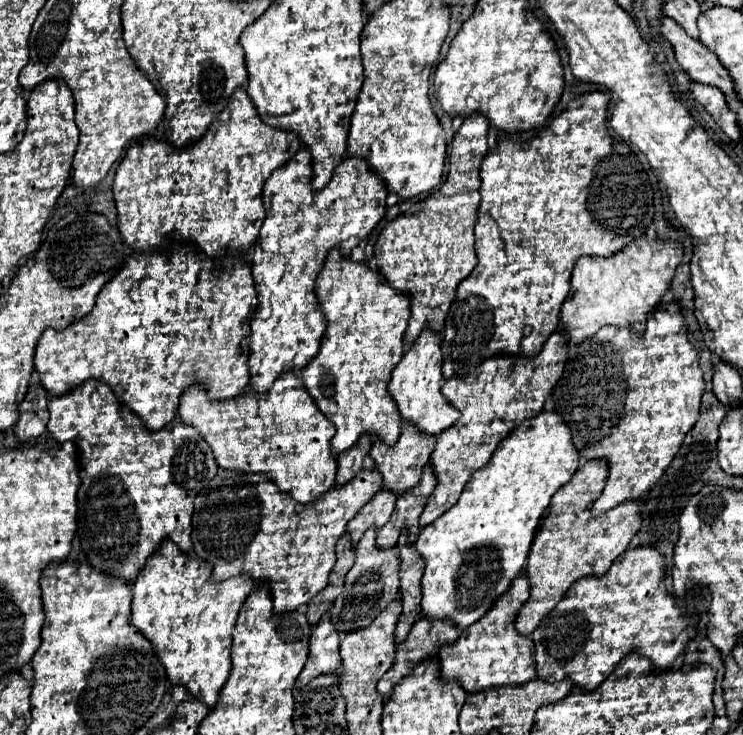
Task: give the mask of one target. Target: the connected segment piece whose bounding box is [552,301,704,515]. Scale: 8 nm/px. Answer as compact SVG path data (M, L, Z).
M676 301L656 307L648 315L648 325L642 335L630 329L604 327L592 339L586 339L580 347L568 351L564 373L552 389L554 411L570 427L572 439L582 439L578 453L592 461L604 459L608 463L608 479L602 495L594 501L590 513L600 515L620 505L626 499L642 499L656 481L664 475L664 469L672 463L686 433L698 419L700 397L704 393L704 379L698 367L698 353L688 343L686 321L680 315Z

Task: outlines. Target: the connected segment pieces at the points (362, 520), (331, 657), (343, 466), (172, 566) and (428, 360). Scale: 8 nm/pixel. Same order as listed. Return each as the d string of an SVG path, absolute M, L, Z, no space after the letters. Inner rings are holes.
M380 489L374 495L374 499L368 501L368 505L348 523L348 537L352 539L352 545L360 541L366 529L382 527L390 519L390 513L394 511L394 503L396 503L396 495Z
M328 615L316 625L308 641L308 661L298 675L296 683L308 683L320 675L328 675L340 669L340 655L338 655L338 631L332 627Z
M364 435L352 449L338 455L338 473L336 473L336 485L334 487L342 487L358 471L374 467L374 461L370 457L370 447L372 447L372 439L368 435Z
M162 543L160 551L148 559L148 565L142 569L136 585L132 587L132 623L156 649L156 657L164 665L168 681L188 689L198 701L212 709L230 673L232 631L246 597L254 591L254 583L244 575L230 577L228 581L212 581L210 573L212 567L206 561L196 559L190 553L182 553L174 543Z
M424 329L418 341L410 349L406 349L402 361L392 371L392 379L388 383L388 393L396 401L402 421L414 425L418 431L426 435L440 435L444 429L452 425L452 421L460 417L460 413L452 405L448 405L448 401L440 393L440 385L442 385L440 343L442 343L442 335Z

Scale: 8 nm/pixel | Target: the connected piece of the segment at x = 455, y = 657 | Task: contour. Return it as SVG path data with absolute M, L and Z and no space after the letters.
M520 575L512 589L496 601L496 605L480 619L476 625L464 629L454 645L440 649L440 679L458 681L458 685L468 691L486 691L496 687L516 687L536 679L536 661L534 661L534 643L530 637L520 637L514 629L512 619L516 619L520 607L528 601L528 579Z

